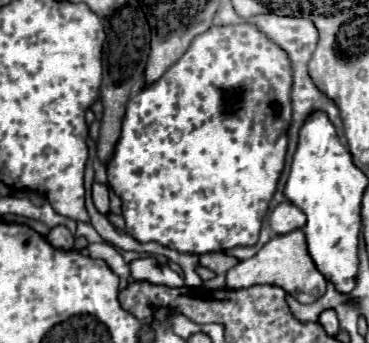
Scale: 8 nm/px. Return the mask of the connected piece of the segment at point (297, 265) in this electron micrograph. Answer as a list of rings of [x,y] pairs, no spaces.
[[[294,230],[294,232],[282,234],[282,236],[274,236],[268,244],[262,246],[262,250],[256,256],[238,262],[234,268],[230,268],[226,272],[226,286],[230,290],[250,288],[250,286],[256,286],[256,284],[280,286],[302,304],[312,304],[320,296],[324,296],[326,280],[318,272],[318,268],[314,266],[310,254],[308,254],[308,246],[306,246],[306,238],[304,238],[302,230]]]

